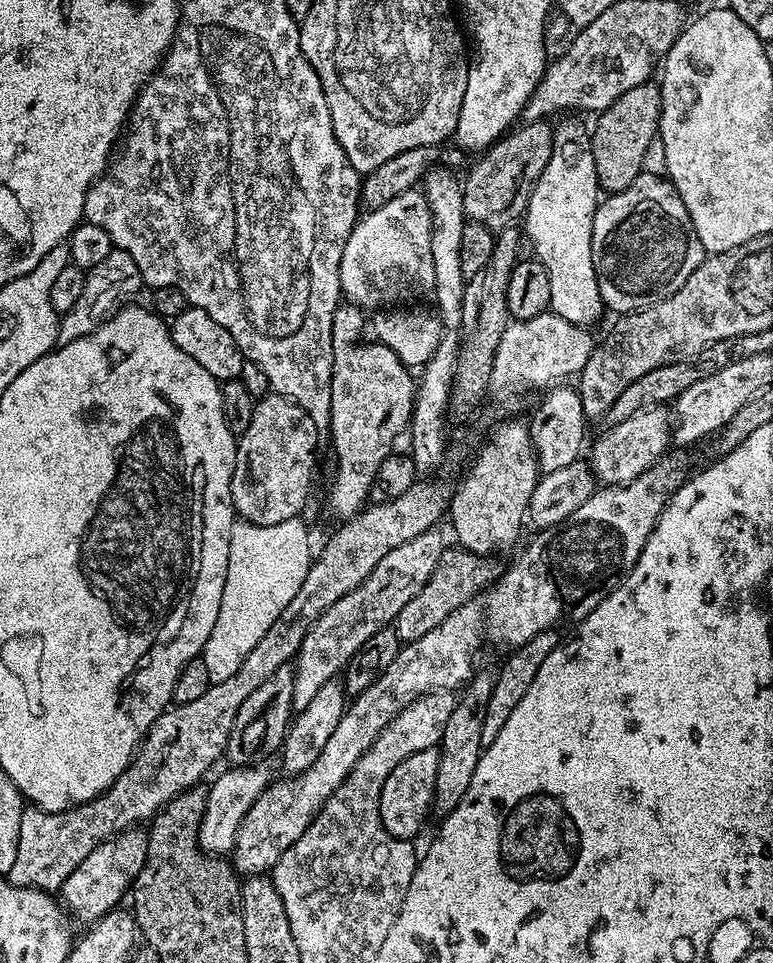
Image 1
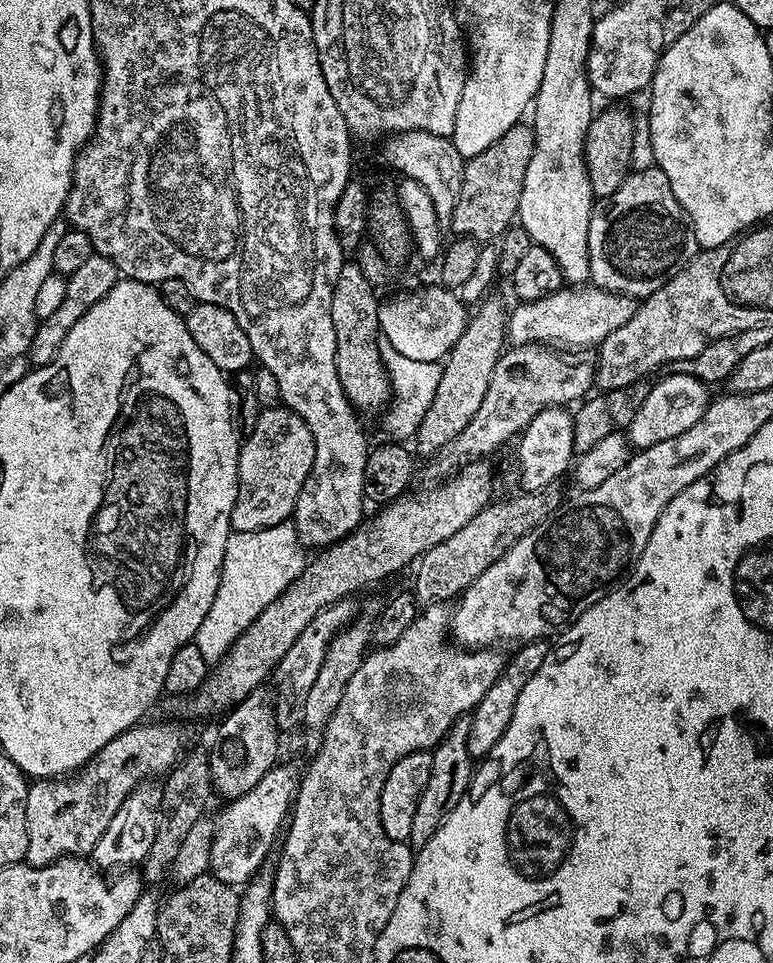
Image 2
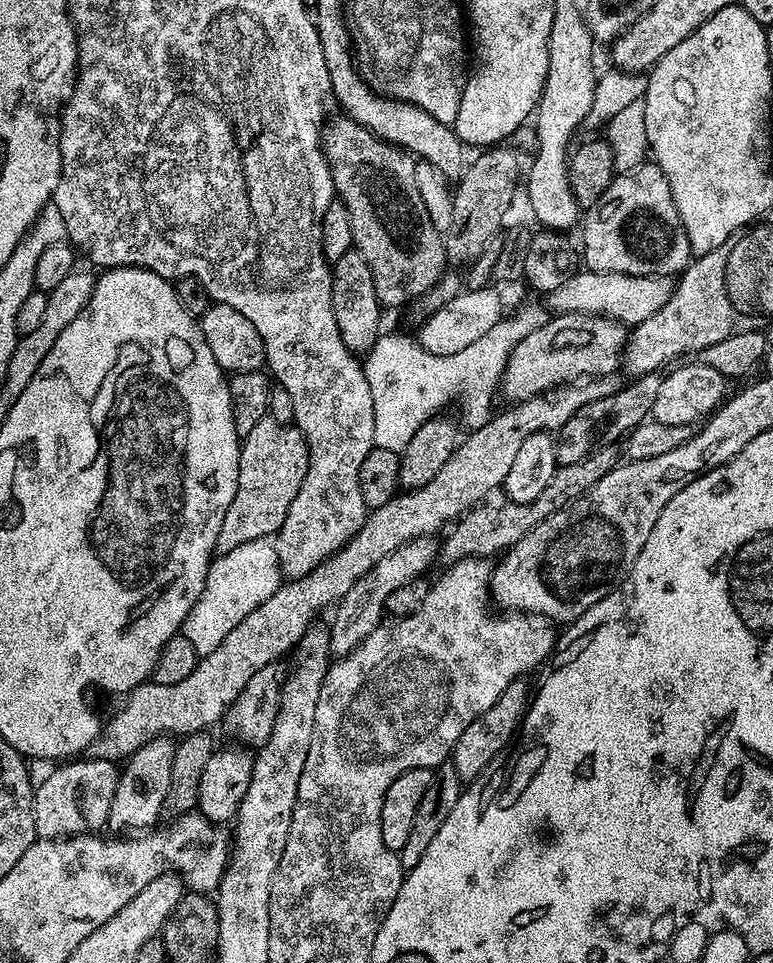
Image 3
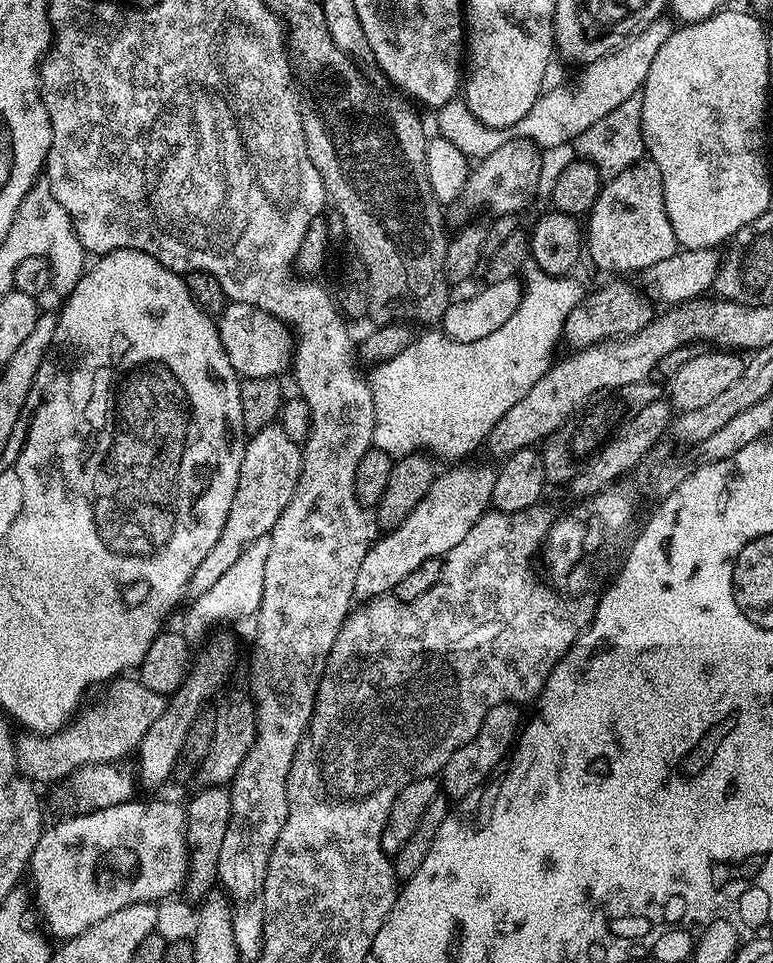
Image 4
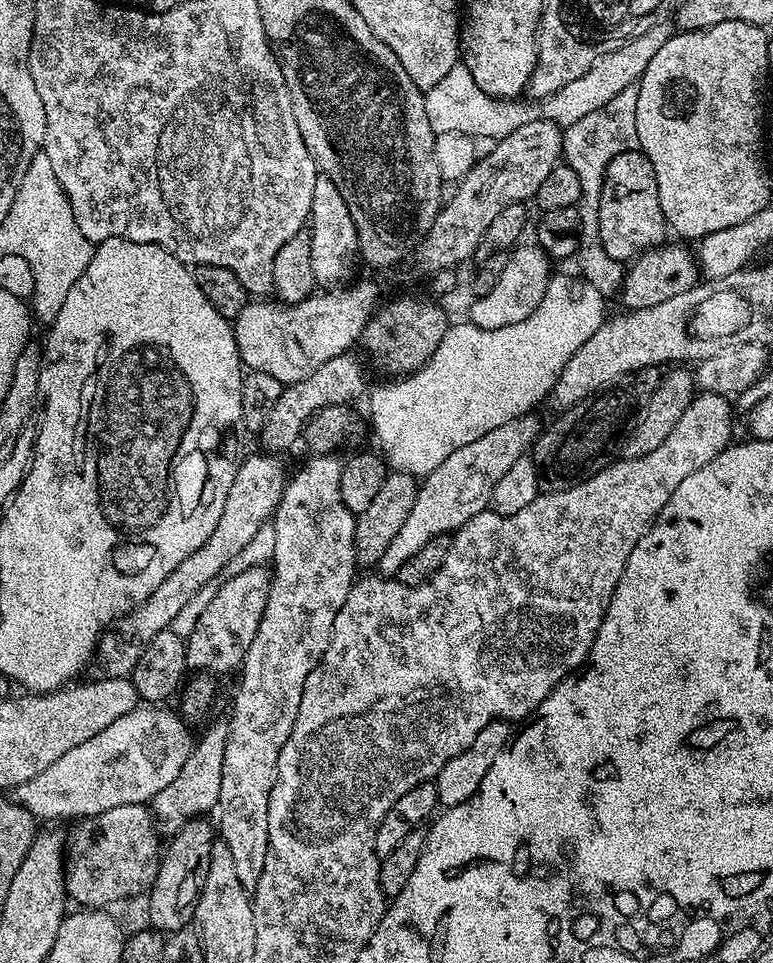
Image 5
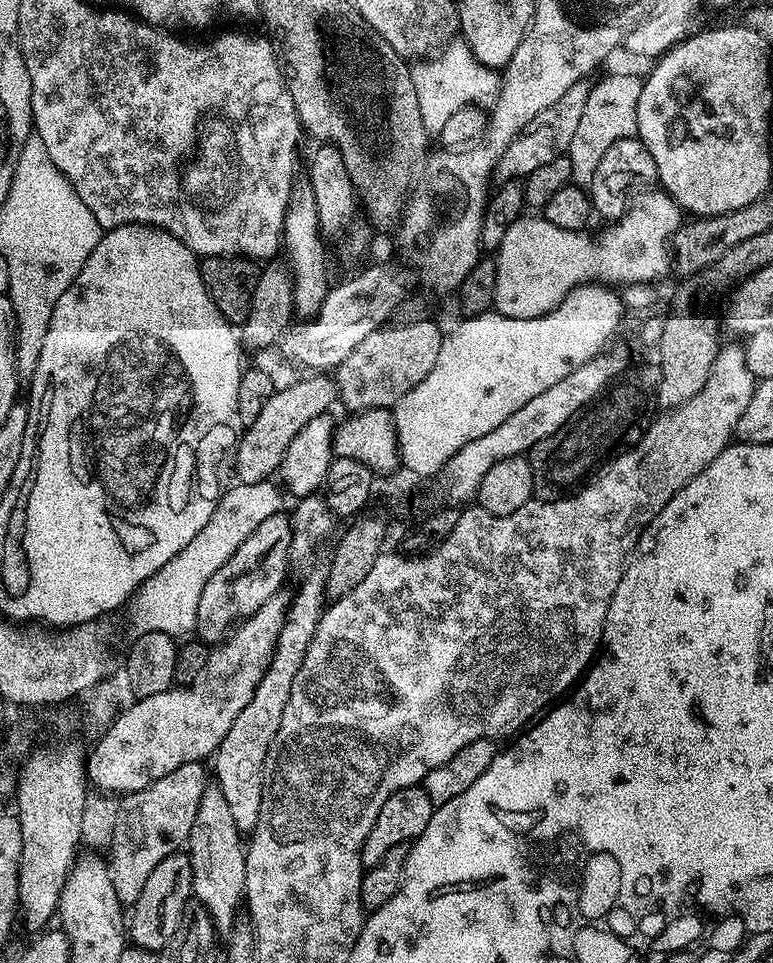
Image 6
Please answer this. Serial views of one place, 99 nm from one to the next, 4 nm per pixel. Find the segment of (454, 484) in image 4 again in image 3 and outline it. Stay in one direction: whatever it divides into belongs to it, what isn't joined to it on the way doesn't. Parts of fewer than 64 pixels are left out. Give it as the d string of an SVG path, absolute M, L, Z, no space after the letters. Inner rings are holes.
M419 536L406 542L398 550L386 554L386 558L382 558L382 562L374 566L374 570L362 574L362 578L358 578L358 582L354 582L354 586L350 586L347 594L335 605L336 617L328 628L331 655L339 658L348 652L353 652L375 628L380 627L385 619L386 598L390 598L390 594L394 594L398 586L406 586L406 582L421 579L425 575L424 571L432 563L437 563L437 560L437 541L431 536Z

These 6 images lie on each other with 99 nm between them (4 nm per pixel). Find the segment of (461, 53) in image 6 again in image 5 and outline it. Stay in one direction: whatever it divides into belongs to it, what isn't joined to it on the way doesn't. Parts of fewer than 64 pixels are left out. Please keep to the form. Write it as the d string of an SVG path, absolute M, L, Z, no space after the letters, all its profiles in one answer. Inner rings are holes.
M458 62L438 82L438 86L427 89L424 92L426 102L426 118L430 118L430 126L436 134L450 134L451 132L462 132L473 138L489 136L489 141L495 142L514 134L518 126L522 126L531 120L541 119L539 112L532 104L519 104L519 99L498 100L495 96L486 94L478 82L474 82L474 74L462 63Z

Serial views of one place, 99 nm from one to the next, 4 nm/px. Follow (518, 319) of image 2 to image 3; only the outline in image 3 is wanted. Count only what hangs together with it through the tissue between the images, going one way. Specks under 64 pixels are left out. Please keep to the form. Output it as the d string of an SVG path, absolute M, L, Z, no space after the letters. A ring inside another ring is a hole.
M577 270L573 272L570 279L562 282L562 286L558 286L558 290L550 293L550 300L556 307L557 313L588 312L591 316L606 316L608 319L615 320L625 326L635 326L646 322L646 318L650 318L650 314L658 314L658 310L662 310L662 306L666 306L673 287L674 280L671 276L635 276L625 272Z

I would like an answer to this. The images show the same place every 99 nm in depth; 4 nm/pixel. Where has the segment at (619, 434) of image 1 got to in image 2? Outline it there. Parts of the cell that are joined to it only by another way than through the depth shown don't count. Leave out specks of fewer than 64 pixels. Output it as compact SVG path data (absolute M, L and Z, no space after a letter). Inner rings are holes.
M679 370L673 372L673 376L668 376L665 380L660 380L657 384L653 383L649 387L642 406L628 423L627 443L633 449L643 450L658 442L666 442L666 438L678 438L682 430L690 430L690 426L694 426L694 422L698 422L698 418L702 418L702 414L708 409L709 385Z

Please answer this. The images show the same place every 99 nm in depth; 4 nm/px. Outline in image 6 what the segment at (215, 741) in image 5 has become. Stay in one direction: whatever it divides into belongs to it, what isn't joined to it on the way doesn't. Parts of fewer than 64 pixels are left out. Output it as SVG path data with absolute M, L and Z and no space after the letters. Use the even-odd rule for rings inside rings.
M190 762L166 778L158 778L150 786L137 792L127 793L116 812L116 825L112 828L112 881L118 898L125 905L135 905L146 878L154 866L172 852L179 852L187 845L194 818L198 814L204 789L209 787L210 776L204 773L205 765Z

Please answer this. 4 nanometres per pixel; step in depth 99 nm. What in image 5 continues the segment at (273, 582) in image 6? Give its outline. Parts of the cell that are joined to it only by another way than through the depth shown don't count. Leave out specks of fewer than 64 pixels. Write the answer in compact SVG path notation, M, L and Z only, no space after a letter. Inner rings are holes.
M267 567L248 568L234 573L216 593L208 596L206 610L198 614L194 630L186 637L186 662L193 673L208 672L223 678L227 672L235 673L243 665L246 650L250 650L250 642L258 634L271 585L272 574Z

